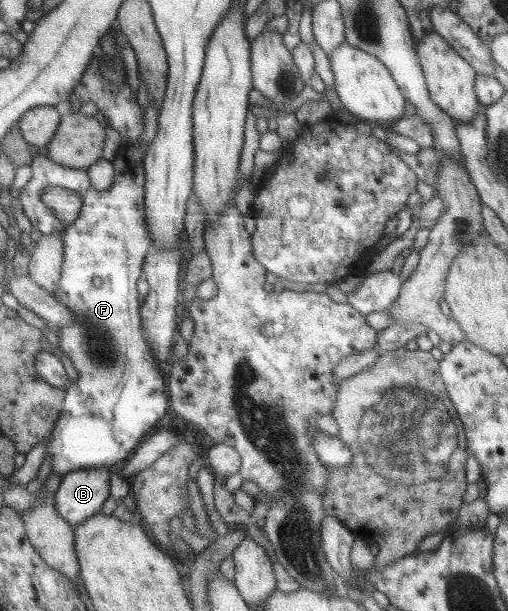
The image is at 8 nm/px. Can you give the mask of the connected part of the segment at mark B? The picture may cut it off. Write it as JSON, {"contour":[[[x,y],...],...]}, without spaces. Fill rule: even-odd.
{"contour":[[[87,468],[68,472],[55,494],[58,511],[71,526],[77,528],[101,513],[109,500],[109,469]]]}

